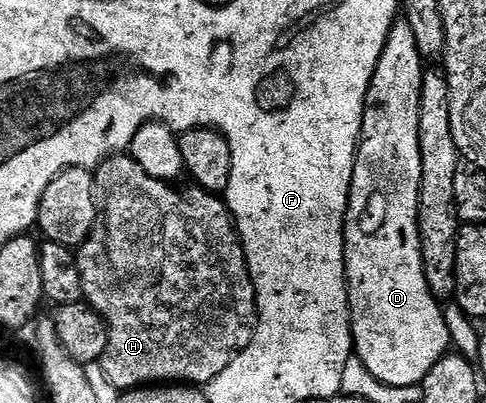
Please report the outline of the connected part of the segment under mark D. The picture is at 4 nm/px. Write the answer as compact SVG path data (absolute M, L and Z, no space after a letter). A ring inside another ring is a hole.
M398 19L390 27L382 59L374 71L374 79L366 95L360 145L356 148L354 175L344 220L344 266L348 276L354 353L366 371L374 375L374 379L390 387L420 385L430 367L434 367L434 363L438 363L438 359L453 348L452 329L440 310L441 302L426 283L420 254L418 203L422 155L418 147L418 107L425 72L426 65L418 51L418 43L414 43L410 23Z

